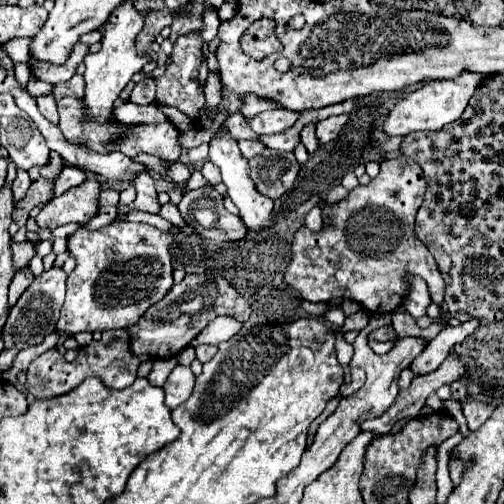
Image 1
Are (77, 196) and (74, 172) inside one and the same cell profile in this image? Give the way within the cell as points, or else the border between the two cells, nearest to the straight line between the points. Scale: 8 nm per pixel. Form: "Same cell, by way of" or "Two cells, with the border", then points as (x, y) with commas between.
Two cells, with the border (55, 196), (60, 196), (62, 195), (62, 193), (65, 193), (68, 189), (71, 189), (72, 187), (77, 187), (86, 179)

